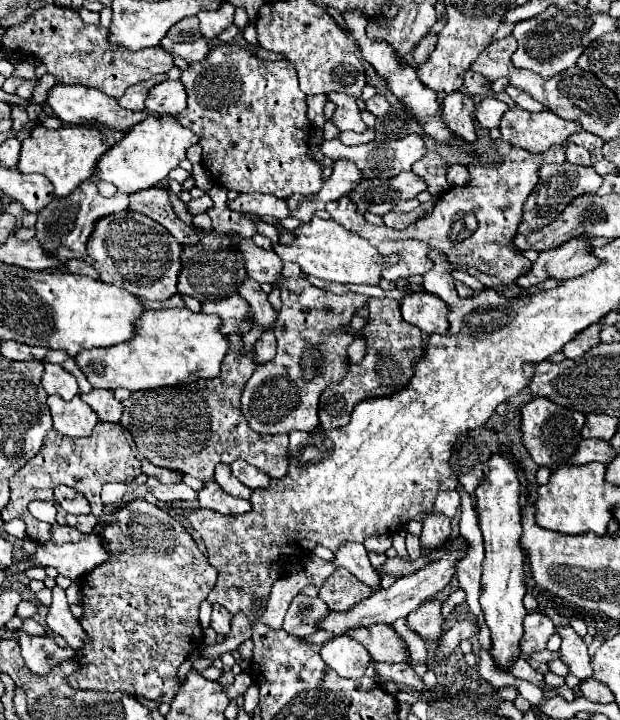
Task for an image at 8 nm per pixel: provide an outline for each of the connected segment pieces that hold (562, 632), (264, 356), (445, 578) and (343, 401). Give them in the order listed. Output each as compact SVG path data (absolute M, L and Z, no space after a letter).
M570 624L566 626L556 626L558 636L562 638L562 648L560 648L560 660L564 664L570 666L570 672L574 676L578 676L580 680L586 680L592 676L592 668L590 668L590 654L588 654L588 646L584 644L584 640L572 630Z
M264 332L258 342L254 344L254 364L256 366L262 366L266 362L270 362L270 358L274 358L276 354L276 336L270 332Z
M448 552L444 554L442 558L426 564L422 570L410 574L410 576L402 576L398 578L388 590L378 590L374 592L370 598L354 604L350 610L344 610L344 612L336 612L332 610L320 624L318 628L320 630L326 630L326 632L332 632L332 634L346 634L348 630L354 630L354 628L360 628L360 626L372 626L372 624L392 624L394 620L398 618L406 618L410 612L414 612L422 602L434 598L450 580L452 576L456 574L456 564L462 560L462 552Z
M370 298L368 304L370 316L368 324L360 330L360 334L366 338L366 356L358 364L350 364L350 370L342 382L330 384L320 394L318 404L318 418L320 428L340 428L346 426L352 414L352 408L368 398L384 398L394 396L400 392L410 376L414 374L414 364L424 356L424 340L422 332L414 328L412 324L406 324L400 316L400 302L390 298Z

